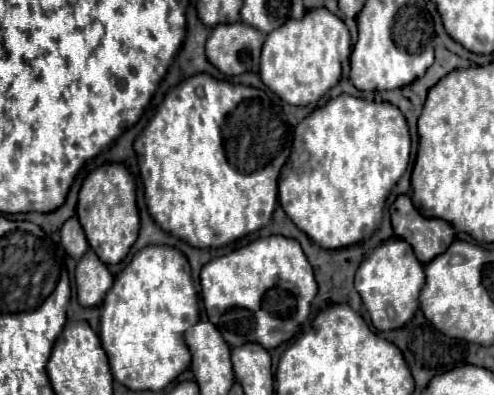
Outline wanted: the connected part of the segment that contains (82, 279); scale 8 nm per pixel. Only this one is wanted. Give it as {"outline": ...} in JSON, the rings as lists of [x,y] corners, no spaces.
{"outline":[[[87,250],[77,264],[75,284],[77,284],[79,304],[97,306],[103,302],[103,296],[111,288],[113,276],[107,270],[107,266],[99,260],[99,256],[95,256],[93,250]]]}

